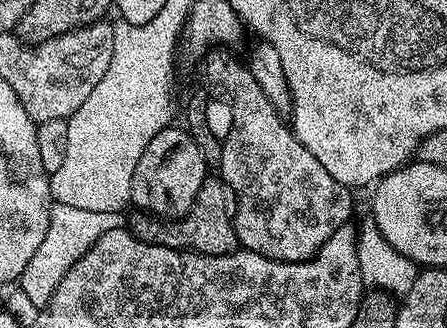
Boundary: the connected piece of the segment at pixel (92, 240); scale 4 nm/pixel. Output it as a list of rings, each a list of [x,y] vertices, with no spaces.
[[[51,204],[48,231],[44,231],[44,240],[40,242],[40,247],[36,247],[36,255],[32,255],[20,278],[22,293],[35,305],[35,310],[46,308],[56,287],[60,287],[60,279],[72,271],[72,267],[93,247],[100,235],[123,228],[122,219],[123,214],[116,211],[87,211],[80,207]]]

